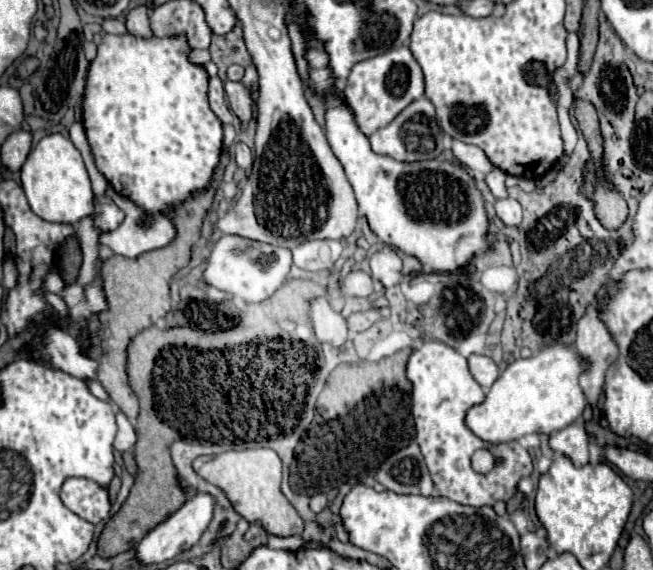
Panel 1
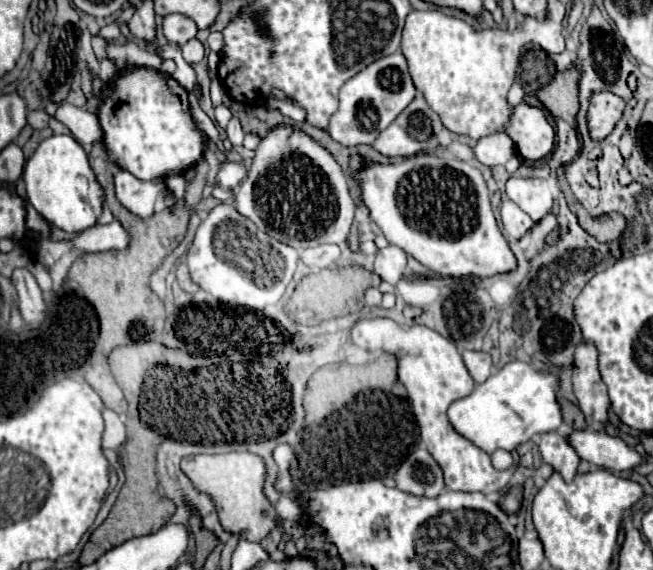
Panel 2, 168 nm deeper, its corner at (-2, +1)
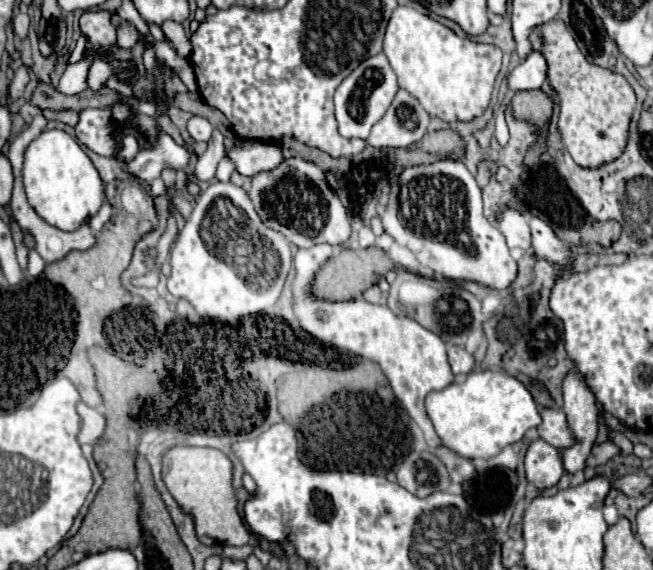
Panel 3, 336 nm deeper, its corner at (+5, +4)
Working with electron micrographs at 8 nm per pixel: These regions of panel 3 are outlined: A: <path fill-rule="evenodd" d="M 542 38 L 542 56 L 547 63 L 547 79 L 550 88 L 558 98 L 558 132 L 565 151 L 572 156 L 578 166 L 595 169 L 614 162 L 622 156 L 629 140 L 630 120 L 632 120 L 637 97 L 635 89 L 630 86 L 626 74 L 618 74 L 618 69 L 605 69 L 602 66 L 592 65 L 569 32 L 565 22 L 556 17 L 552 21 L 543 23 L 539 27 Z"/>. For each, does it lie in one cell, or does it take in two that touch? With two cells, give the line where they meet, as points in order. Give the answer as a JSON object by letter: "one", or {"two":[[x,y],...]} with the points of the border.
{"A":"one"}

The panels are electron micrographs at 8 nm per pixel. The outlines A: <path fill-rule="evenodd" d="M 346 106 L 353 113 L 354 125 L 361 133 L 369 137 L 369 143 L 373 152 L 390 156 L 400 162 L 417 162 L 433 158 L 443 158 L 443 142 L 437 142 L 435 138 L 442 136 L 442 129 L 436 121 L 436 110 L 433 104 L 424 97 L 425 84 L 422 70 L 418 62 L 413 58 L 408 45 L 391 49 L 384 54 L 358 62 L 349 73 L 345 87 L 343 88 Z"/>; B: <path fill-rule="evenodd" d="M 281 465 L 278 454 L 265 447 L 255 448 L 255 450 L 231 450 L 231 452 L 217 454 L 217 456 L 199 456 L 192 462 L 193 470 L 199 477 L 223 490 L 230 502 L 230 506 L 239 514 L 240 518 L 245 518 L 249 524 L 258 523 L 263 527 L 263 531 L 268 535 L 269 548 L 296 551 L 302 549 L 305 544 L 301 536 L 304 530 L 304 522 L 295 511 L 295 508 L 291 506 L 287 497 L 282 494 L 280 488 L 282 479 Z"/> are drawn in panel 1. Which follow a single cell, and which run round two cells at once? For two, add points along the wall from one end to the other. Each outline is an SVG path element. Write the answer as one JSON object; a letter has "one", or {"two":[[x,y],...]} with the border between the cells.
{"A":{"two":[[423,97],[421,96],[411,101],[386,125],[377,128],[367,136]]},"B":{"two":[[268,535],[284,536],[300,535]]}}

